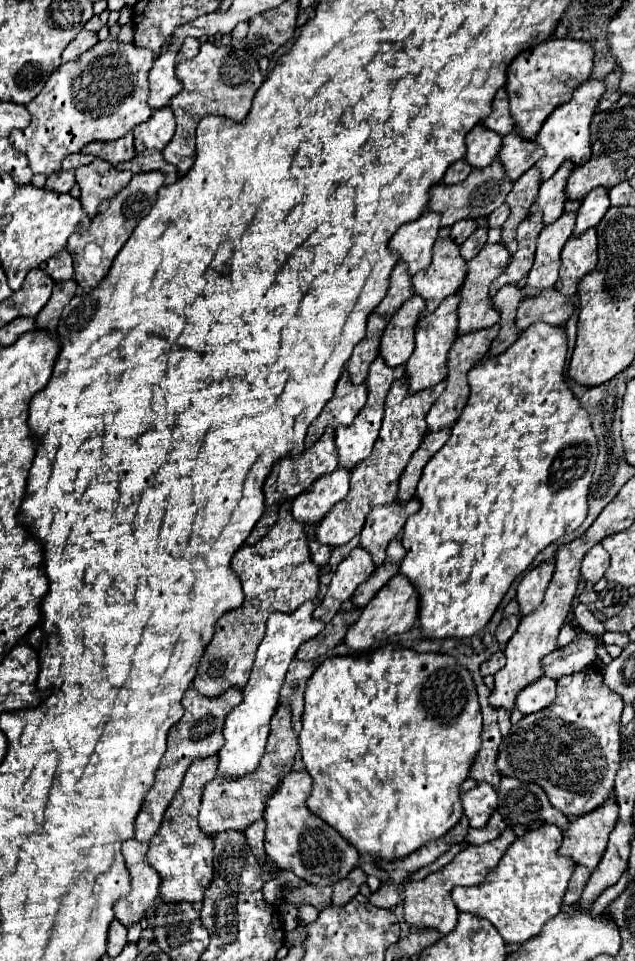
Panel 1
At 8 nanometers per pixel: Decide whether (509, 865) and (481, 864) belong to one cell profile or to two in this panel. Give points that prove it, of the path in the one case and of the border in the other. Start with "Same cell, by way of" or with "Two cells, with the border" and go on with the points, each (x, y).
Two cells, with the border (461, 912), (454, 904), (451, 895), (452, 890), (458, 886), (481, 884), (487, 878), (487, 875), (498, 865), (506, 850), (515, 842), (517, 837)

